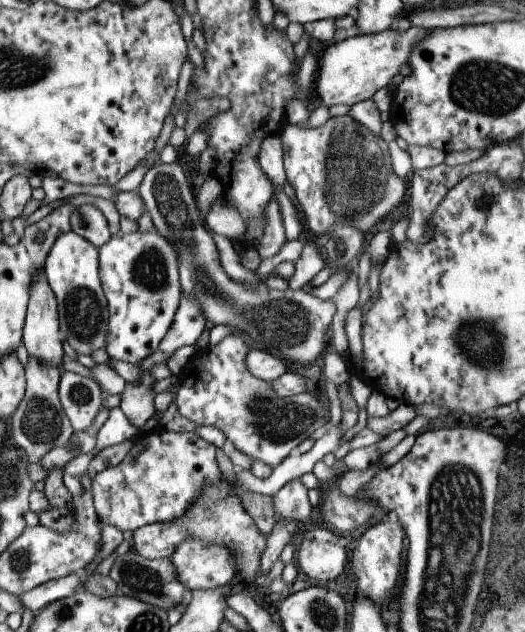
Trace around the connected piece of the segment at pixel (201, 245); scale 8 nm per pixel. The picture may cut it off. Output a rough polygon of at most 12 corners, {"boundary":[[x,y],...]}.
{"boundary":[[182,165],[138,187],[180,292],[256,350],[320,362],[336,307],[228,279]]}

